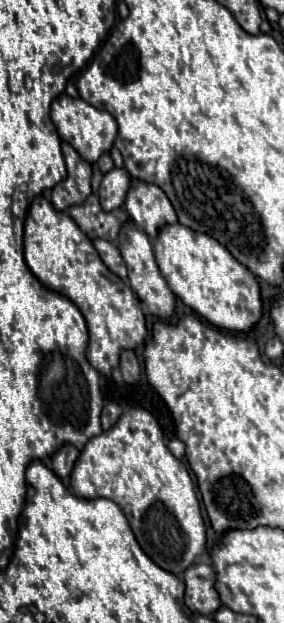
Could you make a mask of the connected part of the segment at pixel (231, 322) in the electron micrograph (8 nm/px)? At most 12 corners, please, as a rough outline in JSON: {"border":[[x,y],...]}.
{"border":[[160,227],[174,295],[212,325],[260,319],[254,275],[214,237]]}

